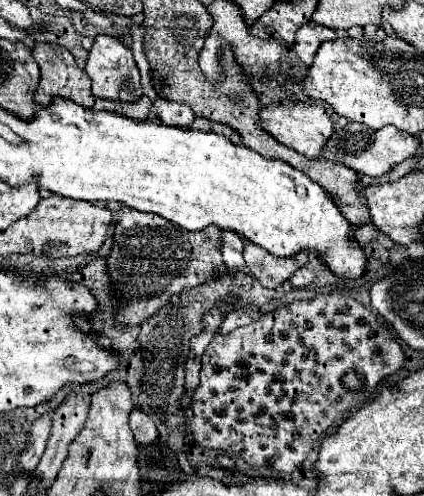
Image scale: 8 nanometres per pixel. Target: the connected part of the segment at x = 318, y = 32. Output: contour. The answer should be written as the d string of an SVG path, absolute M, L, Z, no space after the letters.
M303 25L299 31L297 31L297 39L295 39L295 53L299 55L299 59L311 67L311 61L319 49L321 43L325 41L333 41L337 37L337 33L333 29L327 29L327 27L321 27L321 25Z

